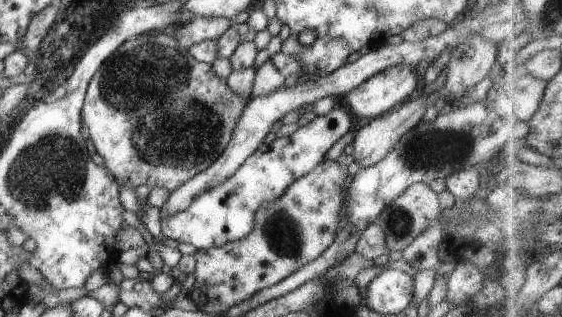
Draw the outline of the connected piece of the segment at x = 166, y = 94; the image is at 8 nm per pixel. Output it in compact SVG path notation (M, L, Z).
M146 32L146 34L140 34L136 38L130 38L126 42L120 44L120 48L116 48L108 58L106 62L102 62L100 70L92 76L92 80L88 83L87 91L83 100L81 108L81 120L84 120L88 125L88 136L92 141L95 148L95 152L98 153L103 160L103 166L109 171L109 174L122 185L129 187L130 189L145 184L148 188L154 188L154 186L166 188L171 193L178 186L184 184L186 180L192 178L195 174L202 172L205 168L208 168L214 160L218 158L219 154L225 149L232 131L238 122L240 113L244 110L247 104L247 98L244 95L239 95L237 92L230 90L230 87L226 84L225 79L218 78L217 74L213 73L212 67L208 63L201 63L194 60L189 52L182 48L176 39L167 37L164 33L160 32Z

